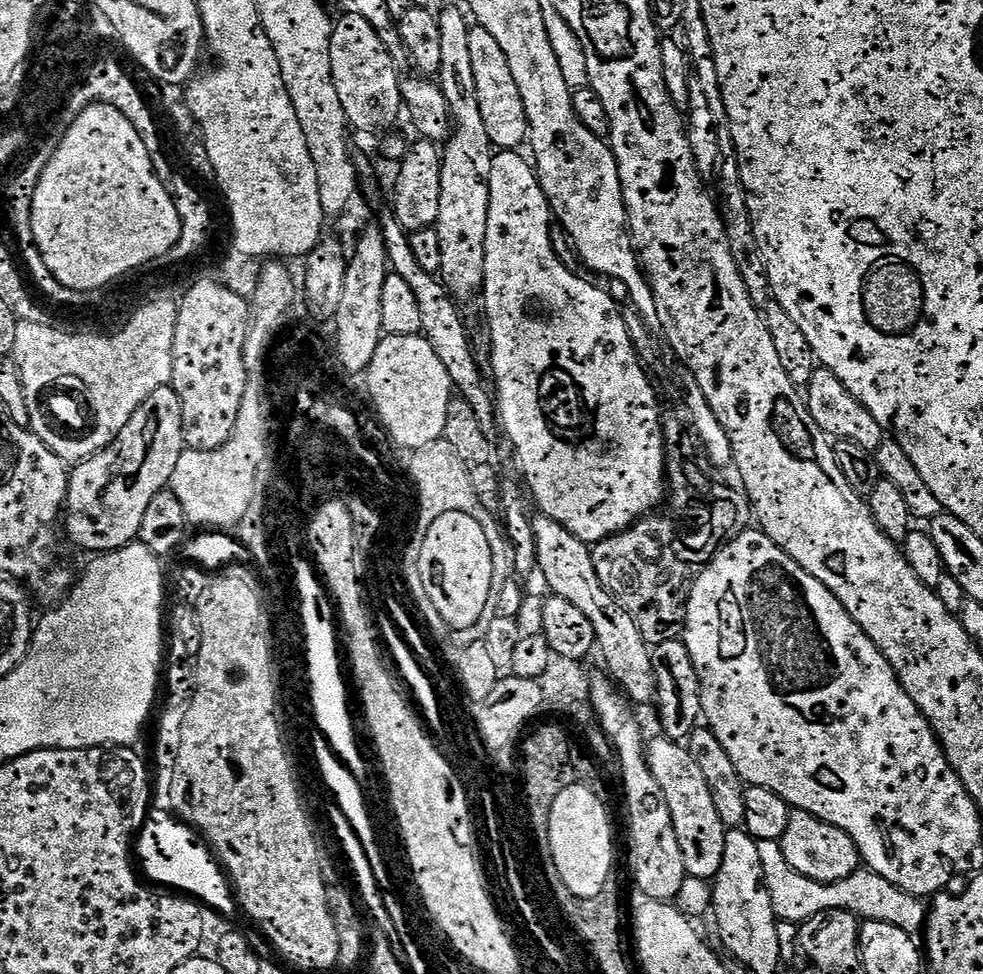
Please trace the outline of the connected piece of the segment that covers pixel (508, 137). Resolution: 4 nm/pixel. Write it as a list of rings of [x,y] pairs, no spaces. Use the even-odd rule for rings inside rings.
[[[473,27],[469,42],[477,102],[486,124],[486,132],[497,149],[519,149],[519,144],[528,140],[528,119],[526,106],[522,106],[522,94],[518,94],[518,82],[514,82],[514,74],[510,74],[510,62],[506,54],[502,54],[502,46],[494,42],[494,38],[485,28]]]

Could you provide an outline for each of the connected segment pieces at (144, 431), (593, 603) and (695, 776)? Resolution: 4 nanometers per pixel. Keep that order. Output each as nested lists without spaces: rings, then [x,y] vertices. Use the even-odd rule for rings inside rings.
[[[157,391],[148,396],[108,446],[71,469],[66,501],[68,536],[91,554],[116,552],[133,543],[150,502],[172,483],[186,445],[180,405],[172,400],[171,404],[164,395]]]
[[[540,512],[533,515],[531,523],[535,538],[537,569],[540,574],[543,574],[550,588],[548,590],[555,596],[566,598],[589,619],[591,626],[594,628],[597,649],[602,652],[604,662],[610,672],[608,674],[622,690],[623,688],[626,690],[630,696],[628,698],[636,704],[651,703],[654,700],[653,697],[657,697],[658,691],[650,646],[641,634],[641,630],[631,612],[608,589],[602,586],[601,579],[598,578],[597,568],[594,566],[591,547],[585,544],[583,540],[578,539],[568,528],[544,513]]]
[[[667,738],[653,739],[647,745],[648,766],[659,786],[669,800],[670,814],[673,816],[674,830],[685,859],[687,875],[704,881],[711,881],[720,872],[724,857],[726,829],[718,810],[714,806],[708,780],[702,774],[698,762],[683,743]],[[694,830],[694,832],[688,832]]]

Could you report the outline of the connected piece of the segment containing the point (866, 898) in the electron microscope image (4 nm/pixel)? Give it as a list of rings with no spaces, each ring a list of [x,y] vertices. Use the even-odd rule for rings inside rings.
[[[761,841],[759,854],[762,857],[764,884],[770,890],[772,905],[781,921],[788,920],[801,924],[829,910],[846,910],[863,921],[890,922],[891,925],[896,925],[900,930],[915,936],[925,927],[927,921],[925,903],[919,897],[904,892],[867,868],[861,868],[850,878],[826,885],[814,882],[813,879],[808,879],[793,870],[785,862],[785,856],[779,845],[773,841]]]

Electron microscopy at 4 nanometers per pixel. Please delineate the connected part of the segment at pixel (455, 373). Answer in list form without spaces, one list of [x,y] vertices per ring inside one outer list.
[[[386,208],[380,221],[378,221],[378,226],[383,234],[391,271],[402,278],[416,296],[421,312],[421,333],[434,346],[438,360],[446,366],[446,372],[461,399],[473,407],[474,414],[477,415],[478,426],[482,426],[485,430],[492,430],[492,427],[495,429],[499,425],[495,399],[489,389],[487,392],[482,380],[482,374],[470,348],[468,334],[458,312],[460,310],[457,303],[444,284],[433,273],[426,272],[419,266],[418,260],[414,257],[411,239],[398,223],[396,215],[391,209]]]

